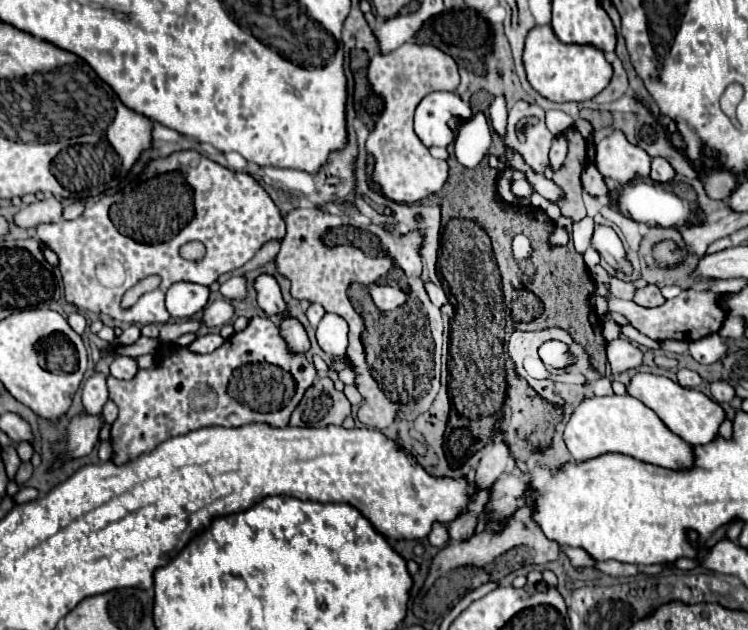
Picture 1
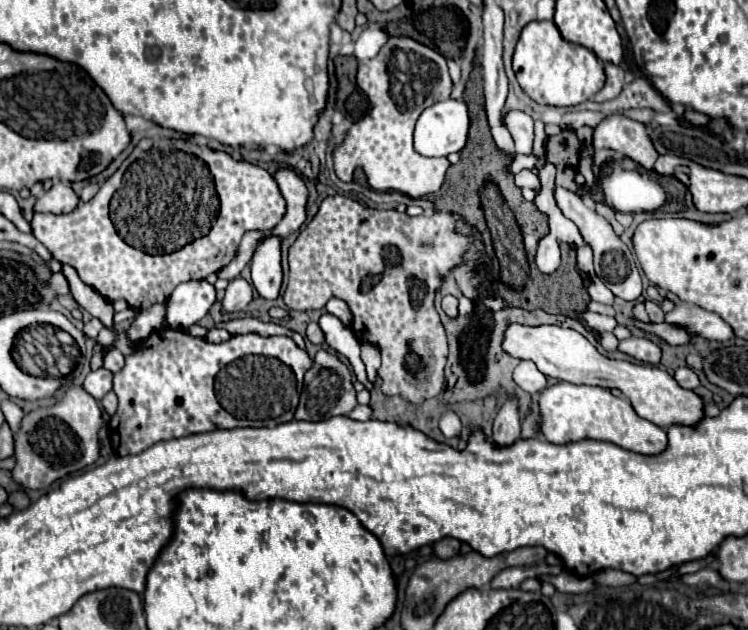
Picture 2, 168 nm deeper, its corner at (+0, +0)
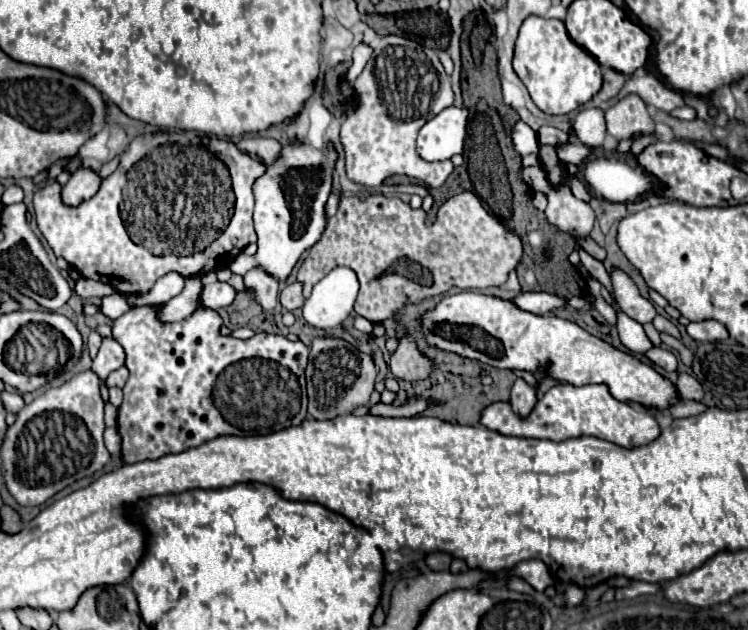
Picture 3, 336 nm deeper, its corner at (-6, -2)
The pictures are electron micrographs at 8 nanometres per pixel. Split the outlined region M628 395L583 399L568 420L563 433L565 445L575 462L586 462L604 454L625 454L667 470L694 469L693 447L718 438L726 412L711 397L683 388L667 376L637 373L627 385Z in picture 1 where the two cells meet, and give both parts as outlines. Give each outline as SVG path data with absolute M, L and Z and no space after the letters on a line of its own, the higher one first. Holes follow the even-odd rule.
M637 373L631 378L627 390L629 396L654 410L670 431L693 447L714 442L718 438L722 422L726 420L726 412L718 402L697 389L683 388L665 375Z
M608 395L583 399L568 420L563 433L565 445L575 462L586 462L604 454L625 454L667 470L694 469L693 446L663 424L651 408L632 396Z

